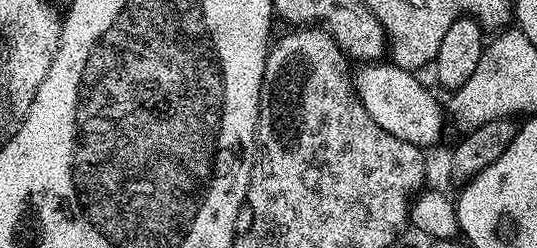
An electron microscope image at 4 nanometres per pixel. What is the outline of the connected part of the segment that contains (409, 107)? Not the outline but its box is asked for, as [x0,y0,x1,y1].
[354,62,446,150]

